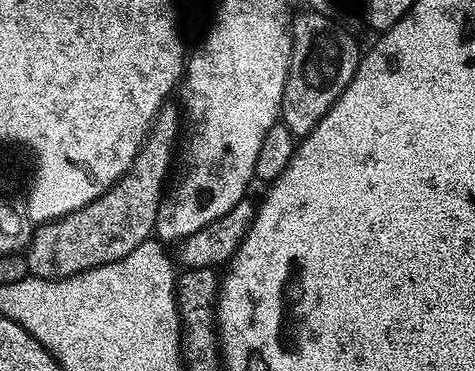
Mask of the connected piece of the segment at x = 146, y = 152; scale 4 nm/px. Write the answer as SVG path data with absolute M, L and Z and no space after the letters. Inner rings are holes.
M171 102L164 103L156 113L131 168L109 191L76 212L38 225L32 236L30 233L26 245L28 248L25 248L28 273L46 280L64 280L73 274L117 262L125 258L125 254L133 254L141 242L152 239L159 202L163 199L165 185L173 168L180 132L181 116L176 105L174 108Z

